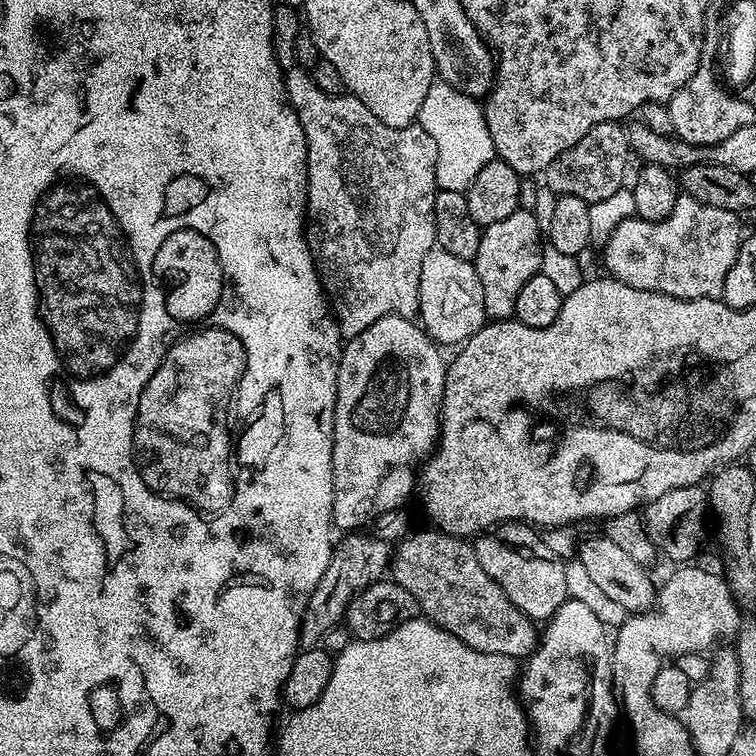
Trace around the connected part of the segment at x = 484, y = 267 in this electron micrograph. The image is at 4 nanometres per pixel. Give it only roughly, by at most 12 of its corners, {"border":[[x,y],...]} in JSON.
{"border":[[518,210],[480,233],[484,315],[515,317],[541,271],[542,224]]}

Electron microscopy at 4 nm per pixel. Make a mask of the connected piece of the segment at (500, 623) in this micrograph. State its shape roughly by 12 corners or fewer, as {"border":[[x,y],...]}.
{"border":[[439,530],[395,545],[390,576],[466,646],[527,658],[538,624]]}

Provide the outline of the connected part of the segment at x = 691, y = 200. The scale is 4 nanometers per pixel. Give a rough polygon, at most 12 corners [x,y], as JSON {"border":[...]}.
{"border":[[681,194],[602,246],[605,273],[683,300],[723,297],[737,213]]}

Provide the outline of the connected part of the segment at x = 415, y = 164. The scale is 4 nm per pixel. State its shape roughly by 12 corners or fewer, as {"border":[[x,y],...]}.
{"border":[[299,66],[306,239],[351,338],[415,317],[436,137]]}

